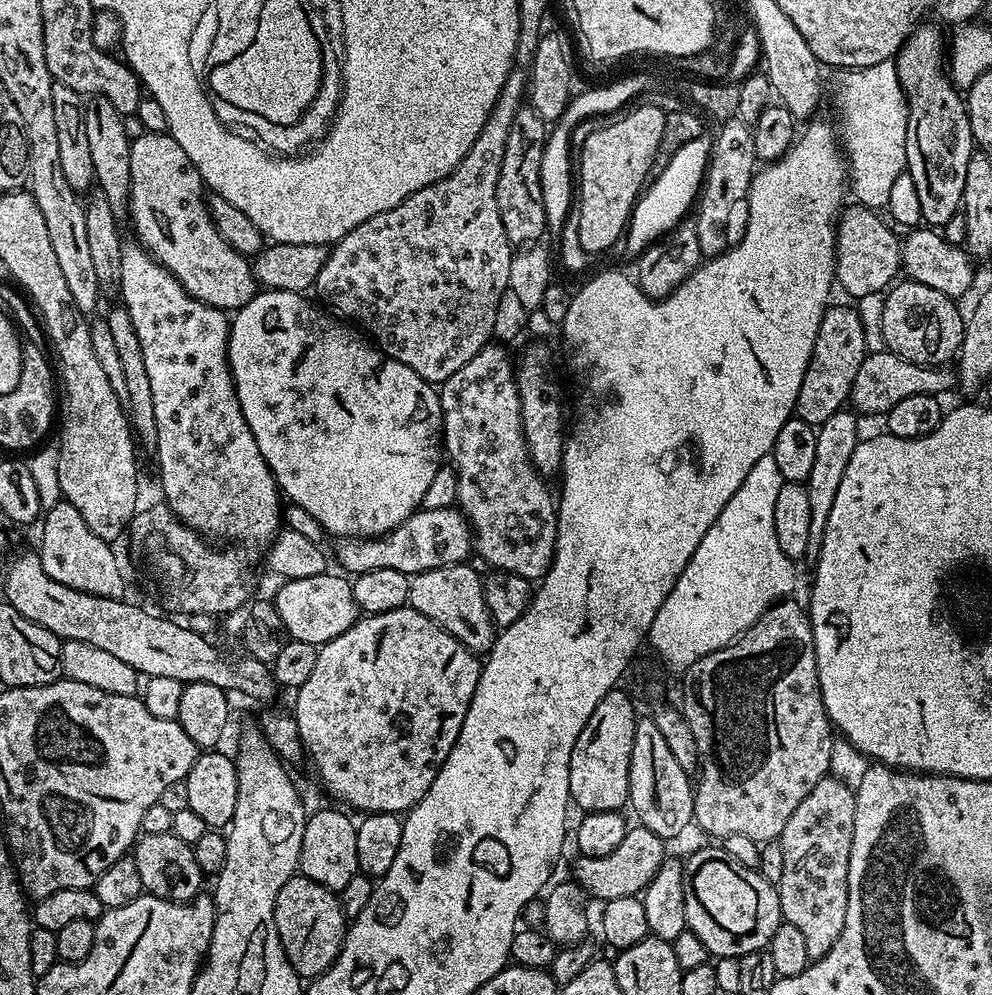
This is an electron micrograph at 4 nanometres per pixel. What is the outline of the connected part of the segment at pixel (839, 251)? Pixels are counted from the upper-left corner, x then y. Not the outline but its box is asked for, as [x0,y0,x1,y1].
[835,203,902,296]

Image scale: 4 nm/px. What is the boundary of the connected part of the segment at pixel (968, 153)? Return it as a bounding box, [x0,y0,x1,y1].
[906,84,974,226]

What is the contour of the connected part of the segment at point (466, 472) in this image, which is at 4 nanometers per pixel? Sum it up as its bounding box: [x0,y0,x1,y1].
[439,342,557,582]

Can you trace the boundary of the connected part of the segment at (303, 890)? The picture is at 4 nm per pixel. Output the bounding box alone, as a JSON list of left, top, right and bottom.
[274,874,348,979]

